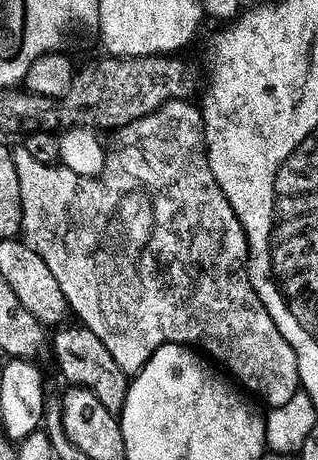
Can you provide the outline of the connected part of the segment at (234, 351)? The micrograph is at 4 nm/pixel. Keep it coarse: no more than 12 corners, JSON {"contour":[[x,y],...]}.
{"contour":[[204,111],[98,180],[17,161],[22,238],[125,373],[162,346],[271,409],[297,353],[252,286]]}

